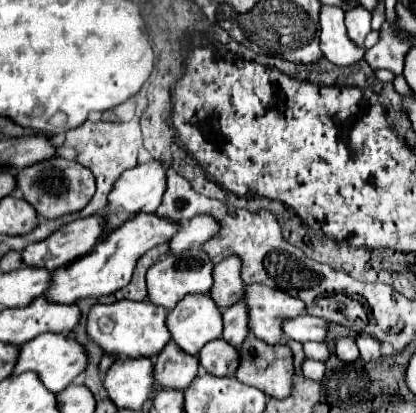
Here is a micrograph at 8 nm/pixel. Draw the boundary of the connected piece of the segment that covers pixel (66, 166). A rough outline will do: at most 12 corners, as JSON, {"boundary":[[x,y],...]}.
{"boundary":[[53,157],[25,167],[17,187],[39,215],[83,209],[95,177]]}

